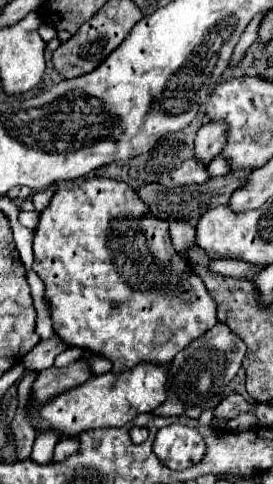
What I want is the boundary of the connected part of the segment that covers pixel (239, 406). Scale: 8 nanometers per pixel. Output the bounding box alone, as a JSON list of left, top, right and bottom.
[214,393,254,421]

